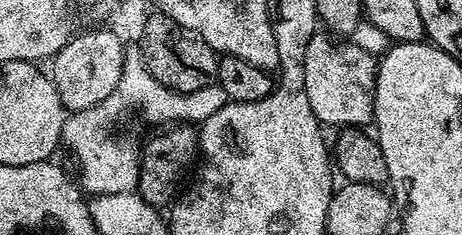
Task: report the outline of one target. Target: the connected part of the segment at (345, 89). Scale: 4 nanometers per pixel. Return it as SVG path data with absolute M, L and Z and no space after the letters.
M319 32L308 40L308 49L304 52L304 88L308 92L308 104L312 104L312 112L323 127L337 128L365 127L374 116L374 89L378 75L378 63L375 55L357 47L351 40L342 40L339 46L333 46L331 35Z

